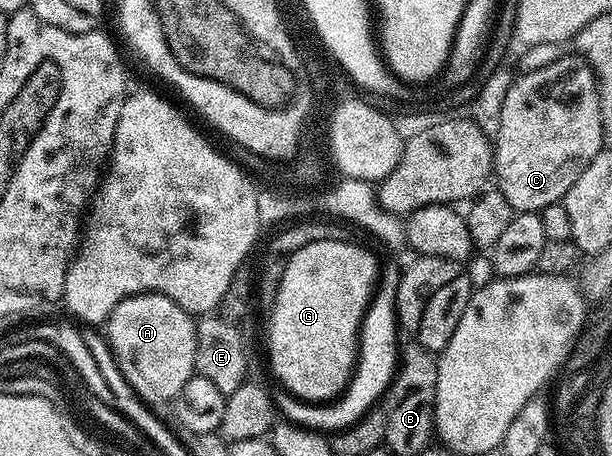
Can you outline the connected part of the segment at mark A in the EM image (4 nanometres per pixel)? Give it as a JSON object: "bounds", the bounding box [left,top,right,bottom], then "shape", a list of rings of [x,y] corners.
{"bounds":[105,293,197,403],"shape":[[[138,293],[117,303],[117,307],[113,307],[113,311],[106,319],[105,336],[119,363],[124,366],[132,363],[136,373],[150,391],[167,403],[174,402],[177,391],[181,391],[181,387],[185,387],[185,383],[189,383],[189,379],[196,376],[197,335],[195,334],[195,321],[192,314],[187,313],[180,305],[173,303],[173,299],[169,299],[165,295]]]}

